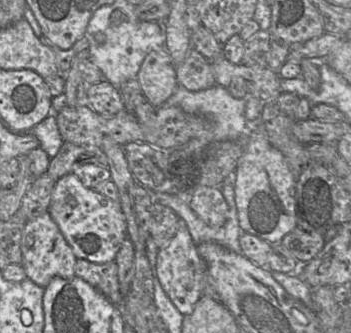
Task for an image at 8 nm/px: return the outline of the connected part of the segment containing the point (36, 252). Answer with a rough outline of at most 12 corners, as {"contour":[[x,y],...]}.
{"contour":[[49,213],[25,224],[26,277],[45,288],[77,258]]}

